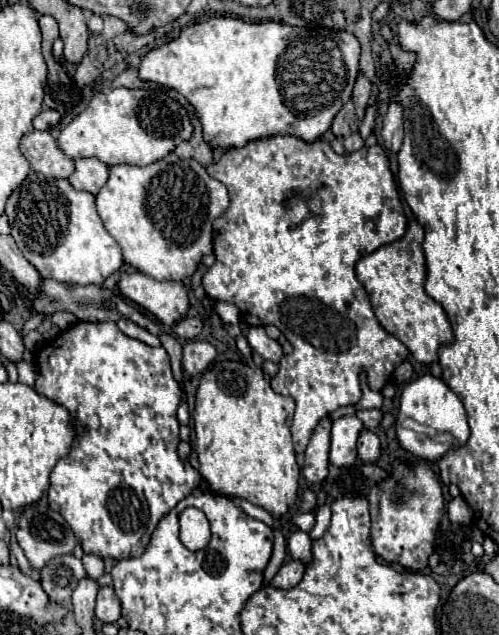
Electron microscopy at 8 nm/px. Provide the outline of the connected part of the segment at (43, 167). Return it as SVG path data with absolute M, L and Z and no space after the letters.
M31 131L31 133L27 133L27 135L21 139L21 151L23 151L23 155L27 157L27 161L31 163L31 169L37 171L37 173L43 173L45 177L53 177L53 179L65 177L65 179L67 179L67 177L75 171L73 161L59 149L57 139L55 139L49 131Z

